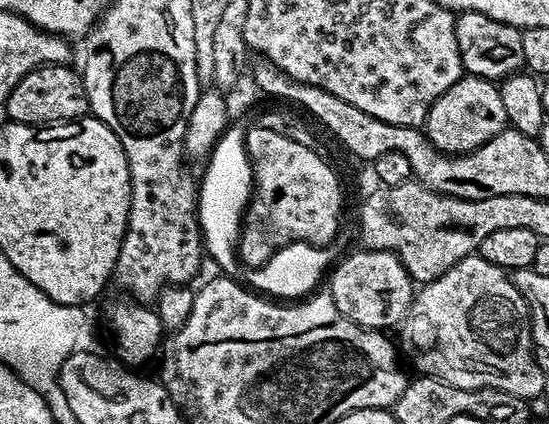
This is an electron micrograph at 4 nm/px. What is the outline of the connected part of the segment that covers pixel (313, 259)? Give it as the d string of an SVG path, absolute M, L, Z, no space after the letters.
M342 214L339 218L339 231L325 248L309 243L291 243L282 247L263 267L248 270L246 282L254 290L277 299L299 299L310 294L323 273L326 274L330 263L338 260L352 246L350 243L356 238L357 232L351 228L351 224L356 220L354 214Z

